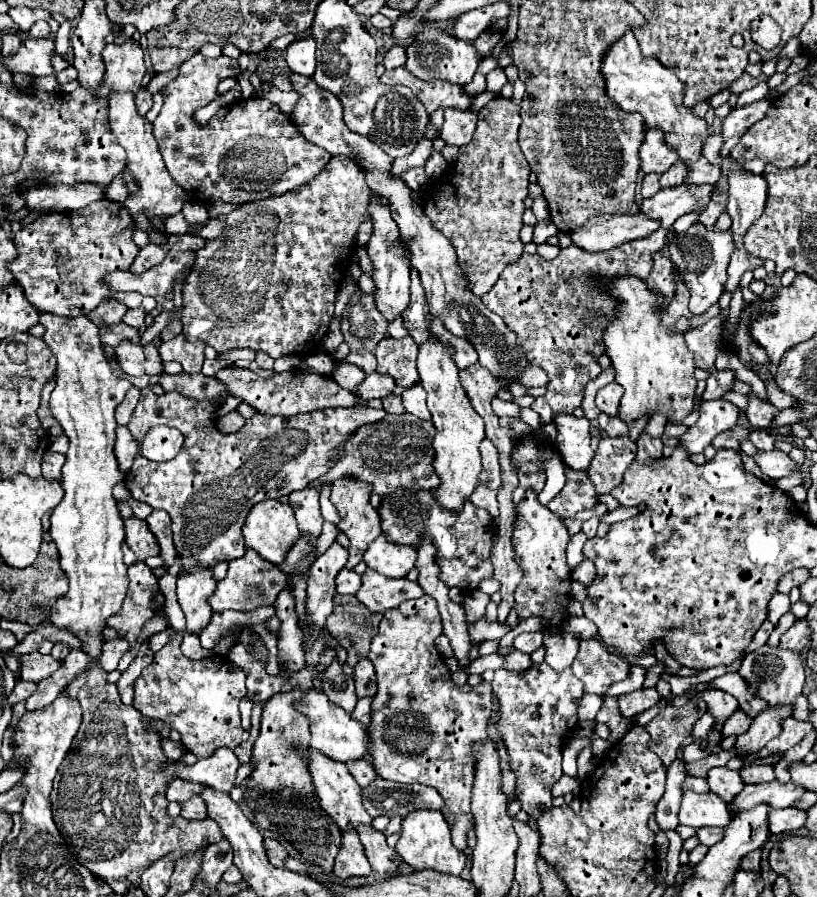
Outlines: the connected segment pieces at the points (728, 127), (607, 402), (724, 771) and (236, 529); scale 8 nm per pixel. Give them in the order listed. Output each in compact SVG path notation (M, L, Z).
M760 99L756 103L750 103L750 105L744 105L744 107L738 107L736 111L732 111L726 121L722 123L722 137L724 137L724 145L722 145L722 157L726 157L734 147L736 143L740 141L740 137L756 123L760 121L766 111L770 107L770 101L768 99Z
M616 381L608 383L606 387L602 387L596 395L596 405L600 411L604 413L610 413L610 415L616 415L618 411L618 405L620 405L620 399L622 399L622 385L618 385Z
M714 767L708 771L706 777L710 791L714 791L718 797L722 797L726 803L732 803L734 797L742 791L744 783L742 777L736 771L730 771L728 767Z
M144 389L128 423L134 437L144 437L148 425L170 425L186 437L182 451L172 461L154 463L138 455L124 479L136 501L170 513L174 545L178 555L182 555L184 571L196 563L214 567L220 561L242 557L246 549L240 529L252 505L266 497L280 499L282 495L308 487L342 457L338 449L354 435L354 429L386 417L386 411L362 405L294 417L256 413L246 419L246 425L238 433L226 435L214 425L214 409L206 401L194 401L178 393L154 395Z

